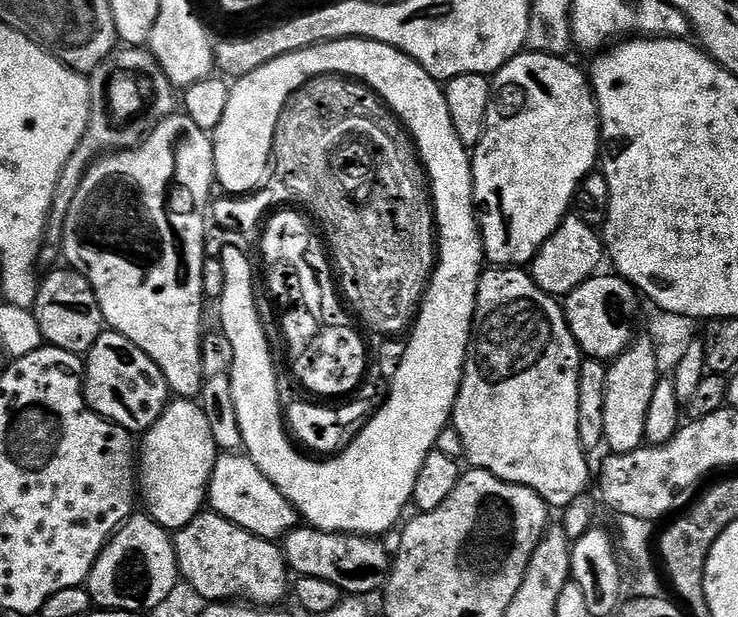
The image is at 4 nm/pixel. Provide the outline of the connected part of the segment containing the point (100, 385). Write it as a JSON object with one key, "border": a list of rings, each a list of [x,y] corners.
{"border":[[[105,330],[100,333],[95,346],[86,353],[84,399],[88,401],[88,406],[105,420],[111,420],[113,424],[133,434],[143,434],[155,426],[164,409],[168,407],[170,389],[162,370],[145,352],[138,350],[134,342],[130,342],[122,334]]]}

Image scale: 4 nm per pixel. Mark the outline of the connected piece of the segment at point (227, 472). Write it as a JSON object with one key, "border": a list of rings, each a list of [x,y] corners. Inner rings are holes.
{"border":[[[228,452],[225,456],[224,453],[217,455],[208,483],[207,503],[211,511],[264,540],[279,541],[298,524],[296,507],[278,490],[278,486],[274,486],[270,478],[266,478],[266,474],[262,474],[260,467],[247,454],[235,456]]]}

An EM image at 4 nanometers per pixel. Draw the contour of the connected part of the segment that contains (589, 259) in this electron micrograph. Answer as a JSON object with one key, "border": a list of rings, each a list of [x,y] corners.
{"border":[[[569,214],[564,217],[556,233],[540,247],[539,254],[532,259],[530,275],[543,292],[557,298],[566,298],[574,289],[601,271],[600,259],[603,261],[605,256],[606,249],[597,229],[580,219],[579,215]]]}

